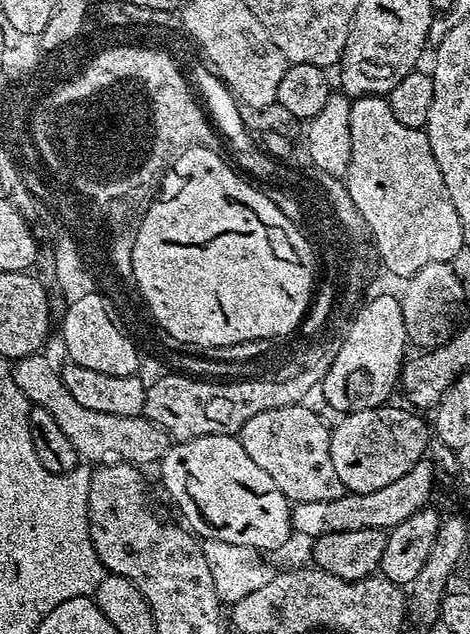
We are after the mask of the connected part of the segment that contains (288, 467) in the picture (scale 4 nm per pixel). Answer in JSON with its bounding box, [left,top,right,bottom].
[239,403,347,504]

